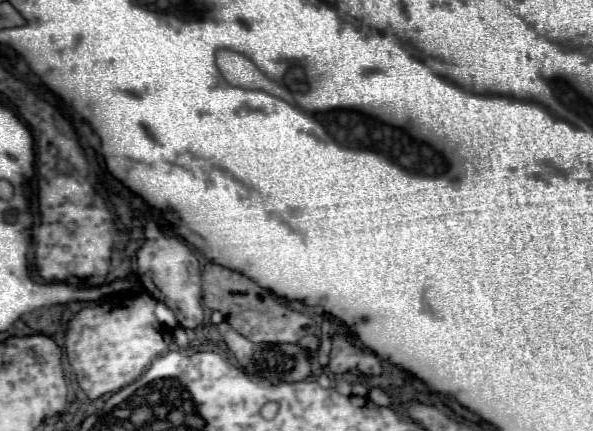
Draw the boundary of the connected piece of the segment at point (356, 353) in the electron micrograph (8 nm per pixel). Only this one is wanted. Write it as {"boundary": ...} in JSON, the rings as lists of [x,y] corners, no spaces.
{"boundary":[[[334,336],[328,368],[332,372],[342,370],[342,372],[334,372],[334,374],[360,370],[366,376],[380,376],[382,374],[382,360],[374,352],[360,350],[354,344],[350,344],[346,338]]]}

